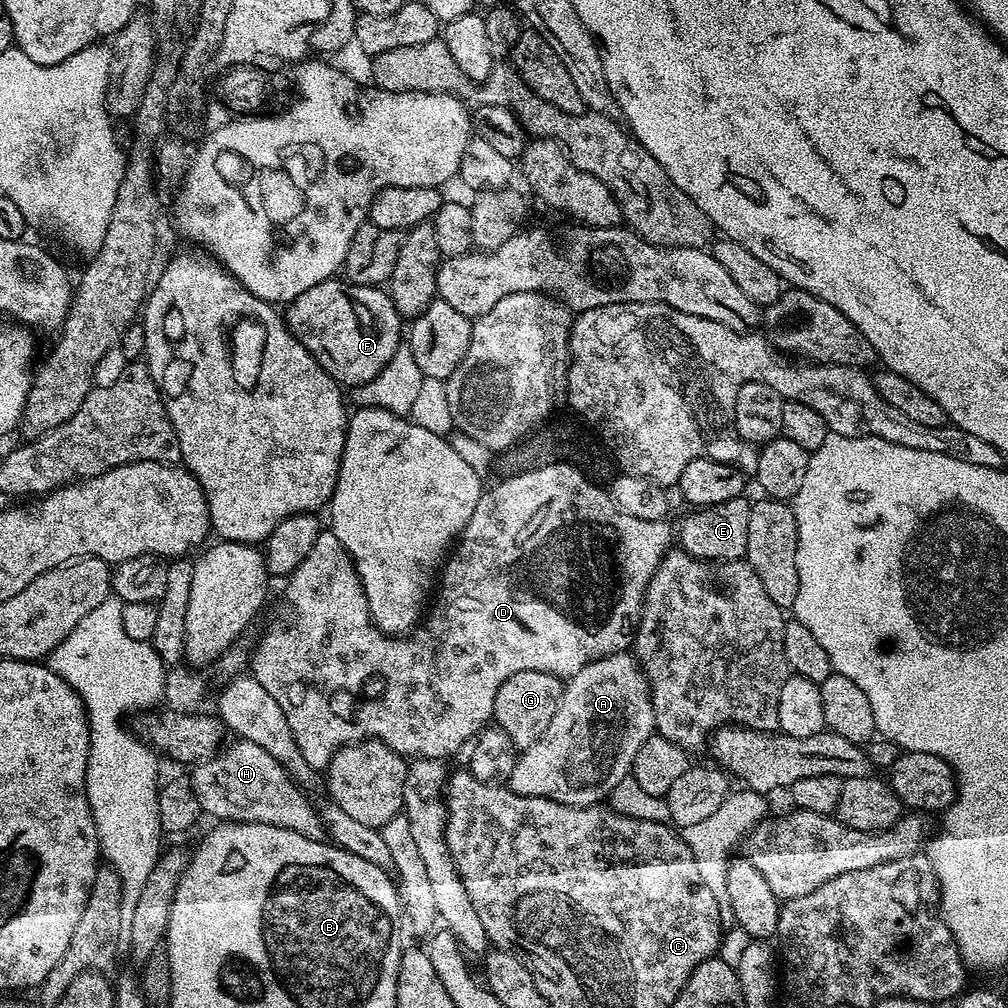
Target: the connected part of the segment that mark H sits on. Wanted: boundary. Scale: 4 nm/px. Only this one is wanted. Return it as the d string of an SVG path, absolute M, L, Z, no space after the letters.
M233 739L233 744L224 746L211 759L202 759L190 773L192 789L198 794L201 813L217 816L220 822L252 821L258 824L273 824L279 828L289 828L312 840L324 840L326 829L317 805L312 805L304 795L305 789L299 786L287 773L283 765L271 757L261 746L243 739Z

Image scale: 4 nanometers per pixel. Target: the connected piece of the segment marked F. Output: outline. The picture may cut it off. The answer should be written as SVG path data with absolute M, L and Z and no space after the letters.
M340 278L323 280L318 282L318 286L310 286L306 294L298 294L298 298L294 298L287 305L286 323L288 329L300 339L300 344L306 346L306 350L310 350L310 354L318 362L318 366L322 366L322 370L331 374L337 384L341 386L349 384L349 389L355 390L361 384L374 379L402 347L402 328L400 332L402 317L391 295L385 289L383 292L383 287L341 280Z

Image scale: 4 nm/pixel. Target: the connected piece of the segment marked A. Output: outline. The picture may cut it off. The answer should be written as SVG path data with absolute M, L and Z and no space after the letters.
M623 651L604 656L567 677L550 726L534 746L517 755L507 787L523 796L541 796L579 808L599 805L629 776L642 742L654 735L655 727L652 694L635 655Z

